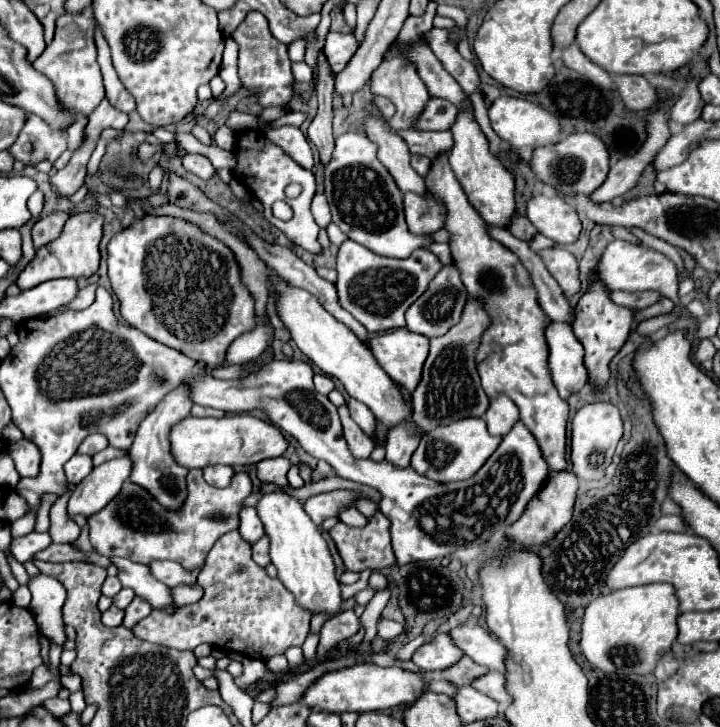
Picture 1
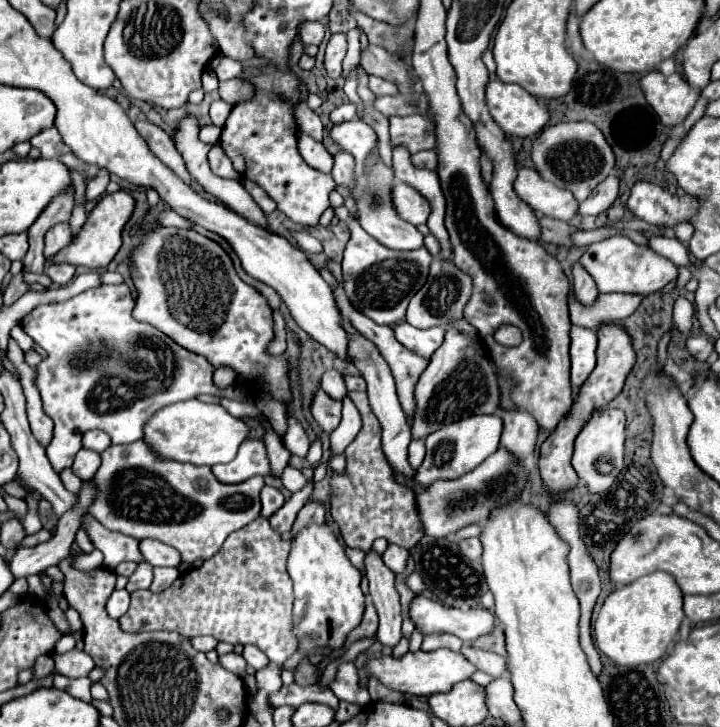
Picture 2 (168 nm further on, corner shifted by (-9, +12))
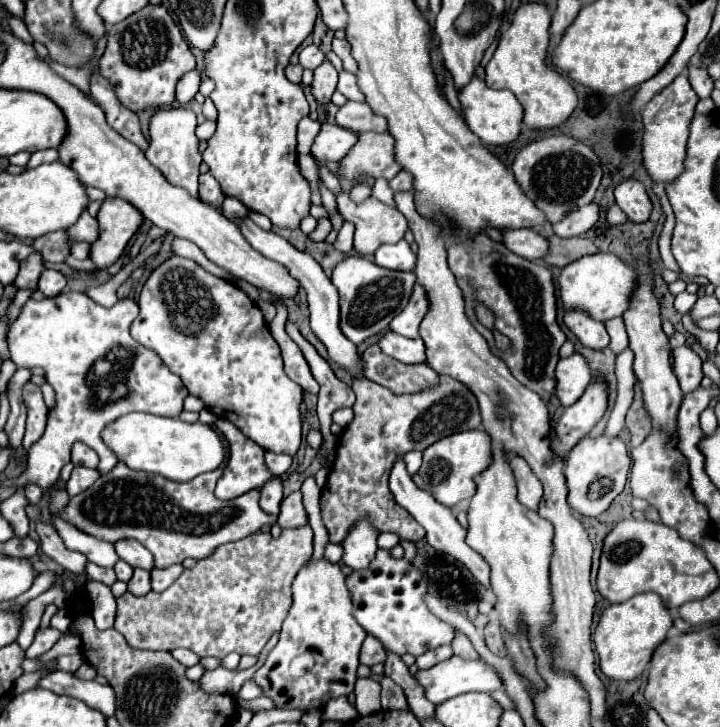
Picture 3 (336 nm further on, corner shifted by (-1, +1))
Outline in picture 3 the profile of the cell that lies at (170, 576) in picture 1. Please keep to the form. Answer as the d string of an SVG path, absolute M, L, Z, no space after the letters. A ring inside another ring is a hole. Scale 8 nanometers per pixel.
M123 539L115 543L115 553L119 559L127 561L131 567L141 567L151 571L153 569L153 555L135 539Z

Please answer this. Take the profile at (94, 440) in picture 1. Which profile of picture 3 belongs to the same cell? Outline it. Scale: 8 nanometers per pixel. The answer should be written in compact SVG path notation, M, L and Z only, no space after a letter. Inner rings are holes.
M77 441L73 445L73 451L71 451L71 461L73 461L73 465L81 465L81 467L95 469L97 463L99 463L99 457L97 457L97 453L91 447L87 447L85 443Z

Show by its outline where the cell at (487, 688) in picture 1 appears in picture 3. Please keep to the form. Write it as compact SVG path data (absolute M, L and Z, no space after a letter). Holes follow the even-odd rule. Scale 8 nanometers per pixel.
M455 629L455 639L453 639L453 643L451 643L451 649L453 649L455 655L459 655L459 657L463 657L463 659L477 659L477 651L473 649L469 637L467 637L465 633L457 631L457 629Z

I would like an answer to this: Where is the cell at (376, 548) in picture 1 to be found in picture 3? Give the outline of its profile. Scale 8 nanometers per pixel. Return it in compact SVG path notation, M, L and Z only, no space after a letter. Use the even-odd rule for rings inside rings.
M441 375L437 387L415 395L395 395L369 379L353 379L353 391L357 395L353 405L355 417L339 435L335 461L325 491L321 491L321 519L329 533L329 541L341 543L349 527L353 527L361 515L369 515L371 523L381 533L393 531L401 539L421 541L425 537L423 527L395 503L389 491L389 471L397 457L403 457L413 449L423 451L447 435L479 429L479 403L463 383L447 375Z

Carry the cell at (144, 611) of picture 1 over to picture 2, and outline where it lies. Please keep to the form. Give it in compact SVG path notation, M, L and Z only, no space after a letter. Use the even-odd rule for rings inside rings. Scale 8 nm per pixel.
M153 568L153 584L151 584L151 592L163 592L165 588L169 588L177 578L179 578L179 568Z

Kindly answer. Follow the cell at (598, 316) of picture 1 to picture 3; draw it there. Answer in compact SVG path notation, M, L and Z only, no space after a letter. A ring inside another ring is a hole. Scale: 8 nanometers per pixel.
M593 381L583 397L571 407L559 407L553 413L553 451L561 457L567 455L603 417L607 409L607 387L605 383Z

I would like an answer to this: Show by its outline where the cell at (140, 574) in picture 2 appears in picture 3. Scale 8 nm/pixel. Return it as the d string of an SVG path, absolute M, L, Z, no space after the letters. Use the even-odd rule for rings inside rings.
M135 569L133 577L129 579L129 591L133 595L147 595L151 591L151 573L145 569Z

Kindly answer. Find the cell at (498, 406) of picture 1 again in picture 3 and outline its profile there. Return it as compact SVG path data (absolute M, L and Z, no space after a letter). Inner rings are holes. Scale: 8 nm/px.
M511 455L511 457L513 457L513 463L511 463L513 473L515 473L515 479L517 479L517 499L525 507L537 511L539 499L543 495L541 483L539 483L539 479L533 475L533 471L529 469L529 465L523 459L519 459L517 455Z

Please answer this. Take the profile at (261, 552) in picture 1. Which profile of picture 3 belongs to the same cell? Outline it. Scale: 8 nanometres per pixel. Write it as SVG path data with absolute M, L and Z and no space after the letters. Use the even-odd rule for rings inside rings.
M295 491L295 493L291 493L289 497L283 499L277 523L283 529L307 525L307 513L305 513L305 507L303 507L303 501L301 501L301 491Z

